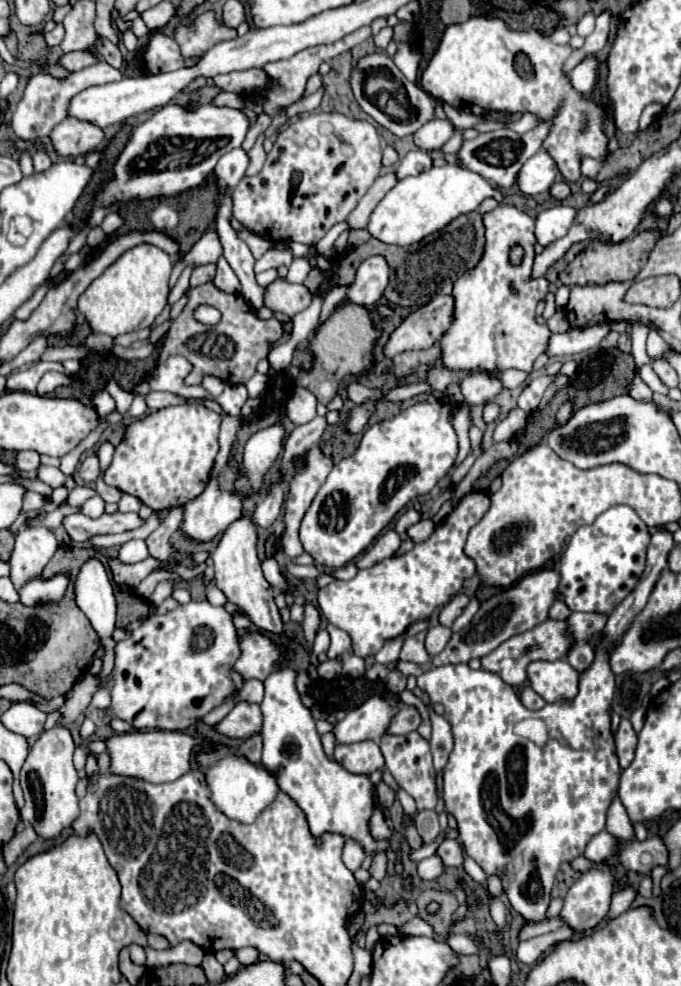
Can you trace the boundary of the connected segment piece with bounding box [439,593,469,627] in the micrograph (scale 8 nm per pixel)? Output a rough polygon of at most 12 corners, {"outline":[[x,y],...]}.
{"outline":[[463,593],[441,609],[439,623],[451,627],[469,605]]}

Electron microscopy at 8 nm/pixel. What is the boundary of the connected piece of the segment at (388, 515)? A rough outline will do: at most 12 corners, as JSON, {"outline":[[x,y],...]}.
{"outline":[[431,399],[363,433],[301,521],[323,567],[363,553],[457,459]]}

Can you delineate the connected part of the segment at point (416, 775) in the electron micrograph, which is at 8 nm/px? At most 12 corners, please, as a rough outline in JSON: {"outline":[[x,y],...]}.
{"outline":[[417,731],[383,735],[385,769],[415,799],[435,809],[429,741]]}

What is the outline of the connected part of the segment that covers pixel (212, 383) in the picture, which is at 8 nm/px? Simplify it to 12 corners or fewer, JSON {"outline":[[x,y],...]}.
{"outline":[[207,375],[201,379],[201,387],[213,397],[223,393],[225,383]]}

